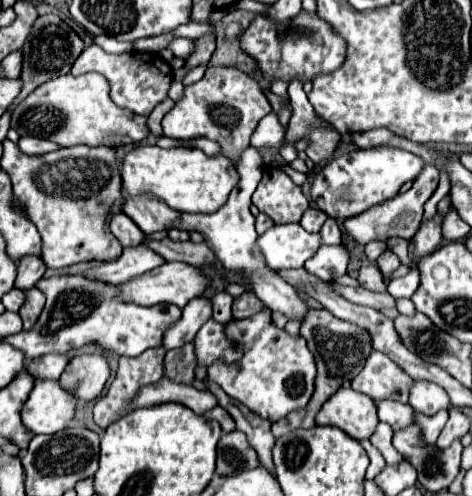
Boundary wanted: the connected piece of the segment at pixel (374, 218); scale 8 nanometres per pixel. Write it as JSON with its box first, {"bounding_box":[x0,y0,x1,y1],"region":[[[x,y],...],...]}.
{"bounding_box":[344,165,438,245],"region":[[[426,165],[424,171],[416,177],[416,181],[412,183],[412,187],[406,191],[406,193],[398,193],[398,195],[380,203],[380,205],[374,205],[362,213],[358,213],[356,217],[352,219],[346,219],[344,223],[344,229],[348,231],[348,235],[358,241],[360,245],[366,245],[368,241],[372,239],[380,239],[380,241],[386,241],[388,237],[404,237],[404,239],[412,239],[414,233],[418,231],[420,227],[420,221],[422,221],[422,205],[430,199],[430,195],[436,191],[438,187],[438,169],[434,165]]]}

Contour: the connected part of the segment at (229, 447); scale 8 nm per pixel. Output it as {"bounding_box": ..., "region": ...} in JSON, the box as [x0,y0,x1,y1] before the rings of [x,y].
{"bounding_box":[216,431,260,475],"region":[[[242,431],[224,433],[218,443],[218,461],[216,473],[218,475],[234,475],[242,469],[256,469],[260,467],[258,455],[248,443]]]}

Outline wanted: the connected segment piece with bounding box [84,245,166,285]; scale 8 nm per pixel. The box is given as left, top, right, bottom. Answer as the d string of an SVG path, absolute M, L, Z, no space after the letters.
M146 245L140 247L128 247L124 249L122 257L116 261L108 261L102 263L90 271L86 271L86 277L98 277L98 281L108 281L114 285L126 283L142 273L148 273L160 265L164 265L164 257L160 259L158 253L154 253L152 249L148 249Z

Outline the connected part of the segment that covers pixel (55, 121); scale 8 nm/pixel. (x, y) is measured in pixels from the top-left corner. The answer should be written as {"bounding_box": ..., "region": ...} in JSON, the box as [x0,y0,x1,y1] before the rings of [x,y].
{"bounding_box":[12,73,150,147],"region":[[[88,73],[88,75],[62,75],[56,77],[38,89],[34,89],[12,115],[12,129],[16,129],[22,137],[44,137],[60,147],[72,145],[130,145],[146,139],[150,135],[146,127],[146,117],[136,115],[128,109],[118,107],[110,99],[110,85],[104,75]]]}

